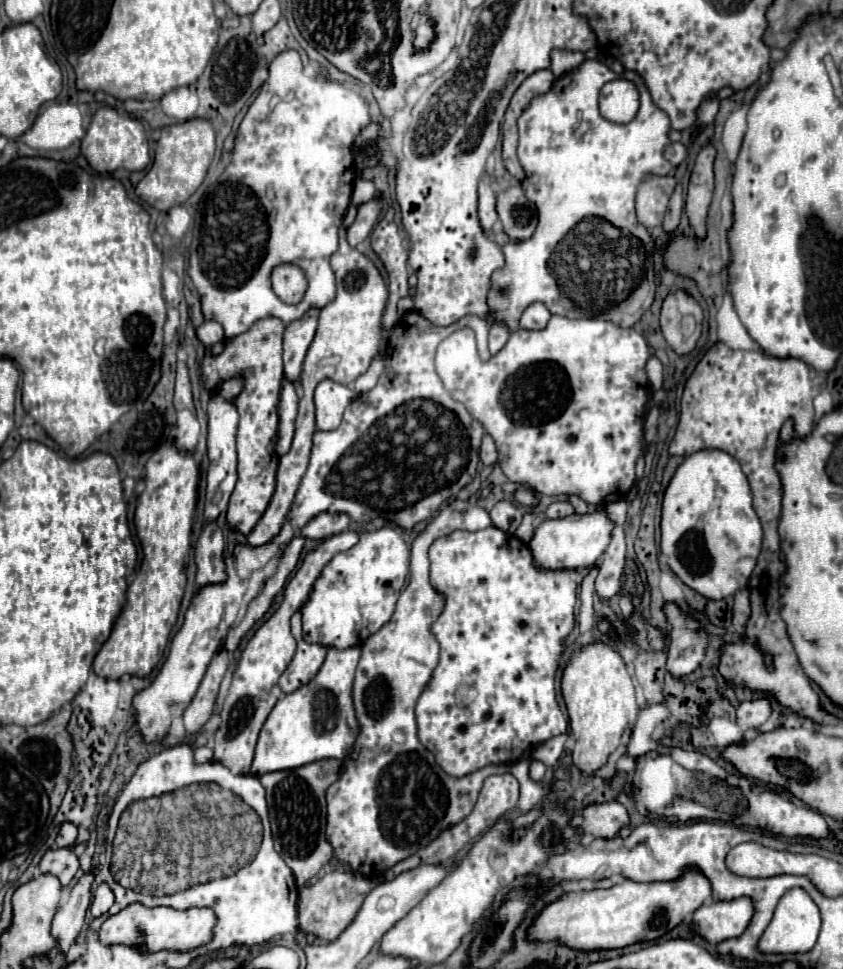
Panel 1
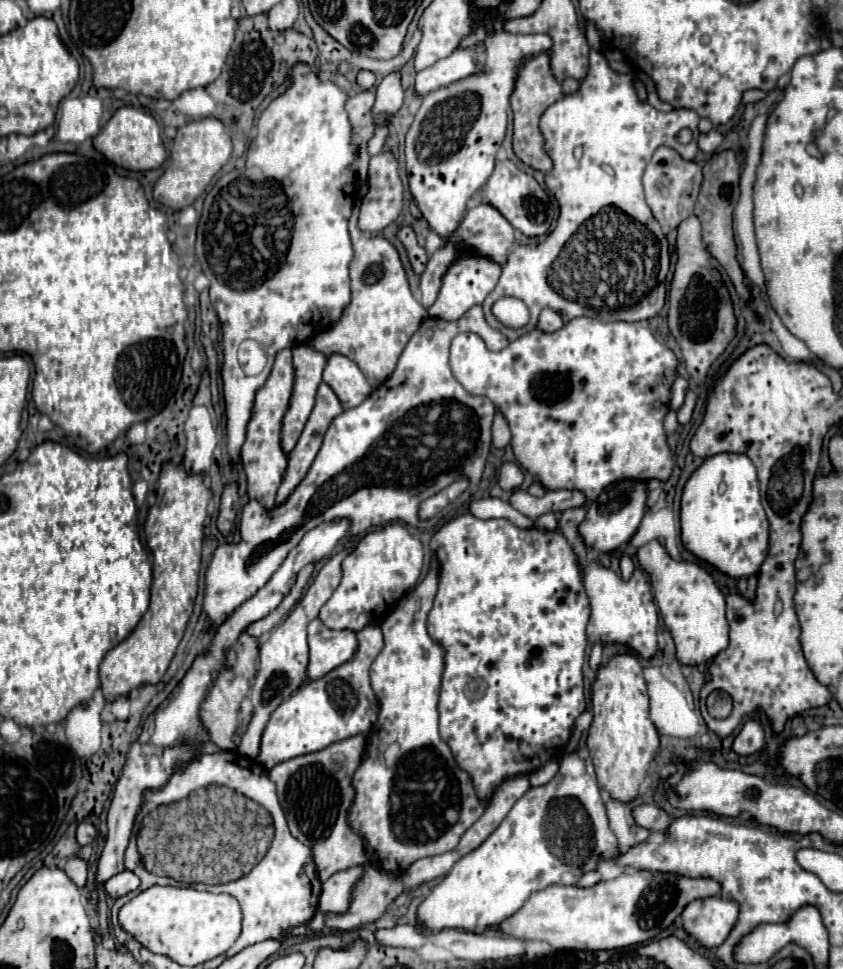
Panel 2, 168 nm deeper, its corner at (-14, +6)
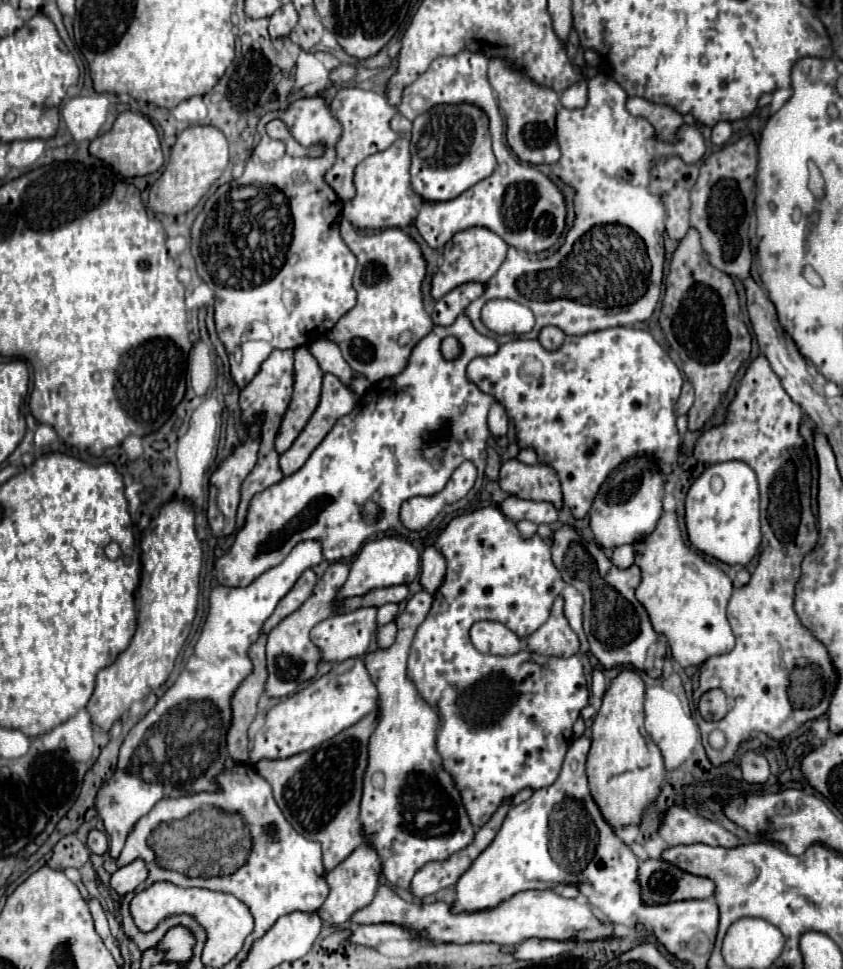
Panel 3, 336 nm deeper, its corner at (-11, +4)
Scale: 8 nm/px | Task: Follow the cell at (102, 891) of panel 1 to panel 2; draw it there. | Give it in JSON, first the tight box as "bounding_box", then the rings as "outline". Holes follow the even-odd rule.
{"bounding_box":[104,871,140,899],"outline":[[[122,871],[122,873],[114,875],[112,879],[108,879],[108,883],[104,887],[106,887],[110,897],[118,899],[118,897],[122,897],[126,893],[136,891],[138,885],[140,885],[140,879],[136,875],[132,875],[132,871]]]}

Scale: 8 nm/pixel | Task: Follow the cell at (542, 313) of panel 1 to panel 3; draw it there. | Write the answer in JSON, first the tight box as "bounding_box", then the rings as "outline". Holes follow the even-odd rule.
{"bounding_box":[539,327,565,351],"outline":[[[545,327],[539,333],[539,343],[547,349],[547,351],[557,351],[565,341],[565,333],[561,333],[561,329],[557,327]]]}

